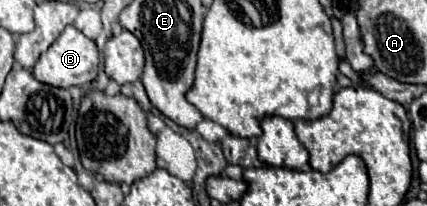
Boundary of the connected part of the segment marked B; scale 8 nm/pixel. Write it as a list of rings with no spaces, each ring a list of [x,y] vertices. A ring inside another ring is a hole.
[[[66,26],[64,32],[56,38],[56,42],[38,58],[32,74],[36,80],[44,84],[70,88],[70,86],[90,84],[98,74],[98,64],[100,64],[100,58],[98,58],[96,44],[88,36],[84,36],[80,30],[76,30],[74,26]]]

